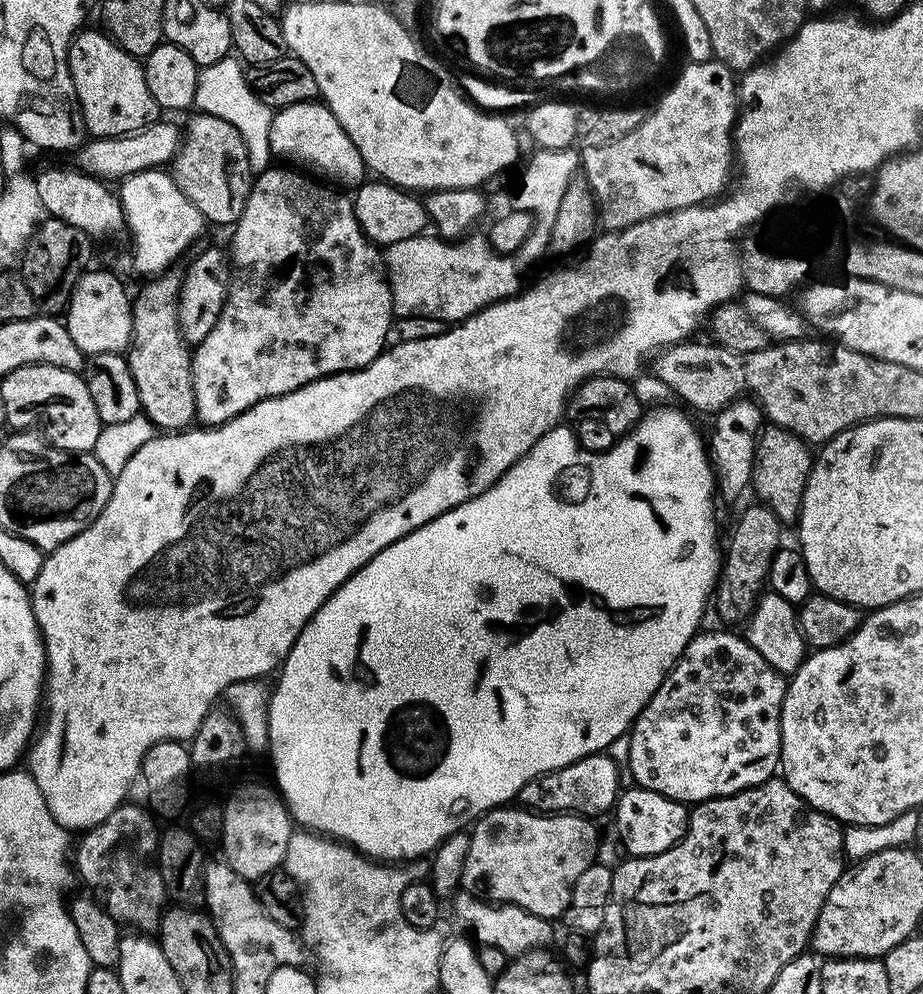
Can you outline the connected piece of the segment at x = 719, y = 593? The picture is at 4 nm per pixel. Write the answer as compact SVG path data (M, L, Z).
M752 502L752 505L741 514L732 528L732 537L728 540L728 548L723 549L720 574L716 578L714 589L714 608L725 620L725 625L743 625L756 609L756 602L760 599L766 588L768 578L768 567L770 558L782 546L780 540L782 525L778 517L759 502Z

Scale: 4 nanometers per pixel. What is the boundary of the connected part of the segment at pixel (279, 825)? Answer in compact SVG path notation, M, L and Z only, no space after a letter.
M252 780L222 804L224 821L218 840L220 844L224 843L223 859L249 882L261 880L283 865L294 831L294 821L284 805L283 797L271 783L268 784Z

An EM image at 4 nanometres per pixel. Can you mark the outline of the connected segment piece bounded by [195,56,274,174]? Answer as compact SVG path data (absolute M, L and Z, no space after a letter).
M234 56L220 59L201 69L198 86L195 88L195 107L201 112L225 119L242 134L247 146L248 169L251 173L259 174L272 162L269 134L274 110L258 98L243 70L245 71L241 61Z

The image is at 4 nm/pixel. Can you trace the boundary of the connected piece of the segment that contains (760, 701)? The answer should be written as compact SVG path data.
M701 630L696 633L696 637L690 641L684 648L684 653L680 655L680 659L677 660L674 667L668 672L667 678L662 682L662 686L658 686L658 690L650 698L650 702L646 702L646 706L636 715L636 720L632 723L630 731L627 733L626 741L628 740L628 768L632 771L632 776L637 785L646 790L654 790L658 794L662 794L666 798L671 800L679 800L688 806L695 806L701 804L703 800L710 800L713 796L732 796L735 792L741 792L747 788L753 788L758 786L762 782L773 779L777 775L778 765L780 762L780 711L782 710L782 702L784 701L784 695L788 689L785 677L781 673L774 671L766 662L766 658L762 658L762 654L758 654L758 650L754 650L754 646L748 644L747 639L743 635L735 636L735 631L724 630L728 632L707 632L707 630Z

